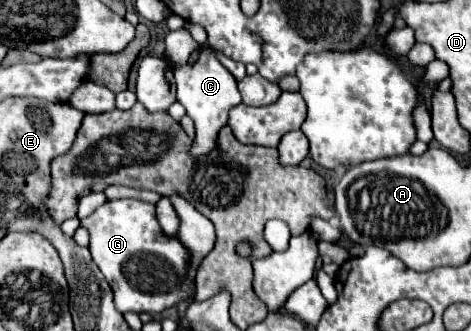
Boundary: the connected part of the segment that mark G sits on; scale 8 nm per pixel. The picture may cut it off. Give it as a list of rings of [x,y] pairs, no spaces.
[[[137,199],[105,201],[89,217],[81,219],[81,227],[89,231],[93,263],[111,285],[117,311],[155,315],[191,293],[191,283],[185,279],[187,251],[175,237],[161,231],[155,219],[155,205]]]

